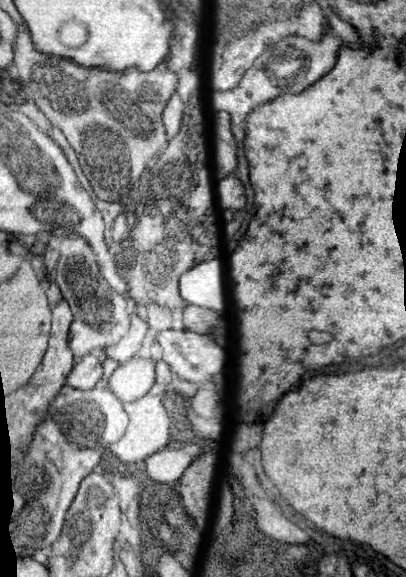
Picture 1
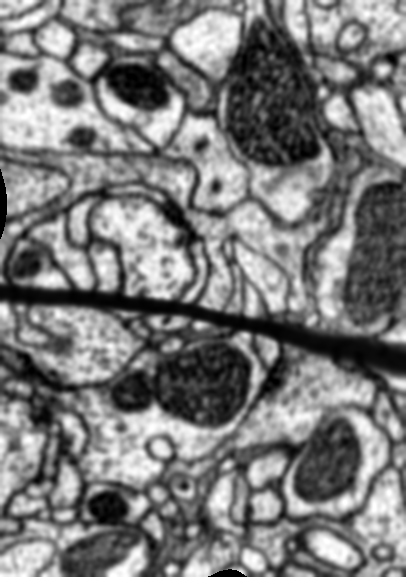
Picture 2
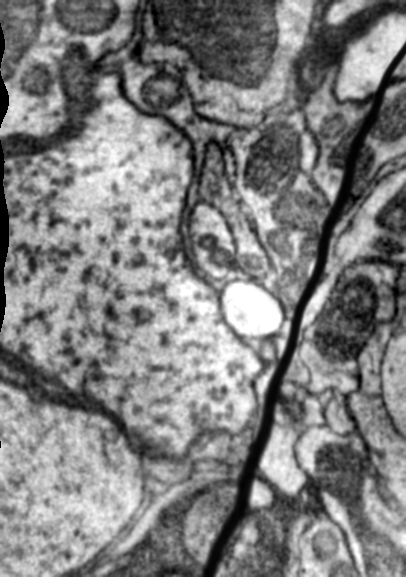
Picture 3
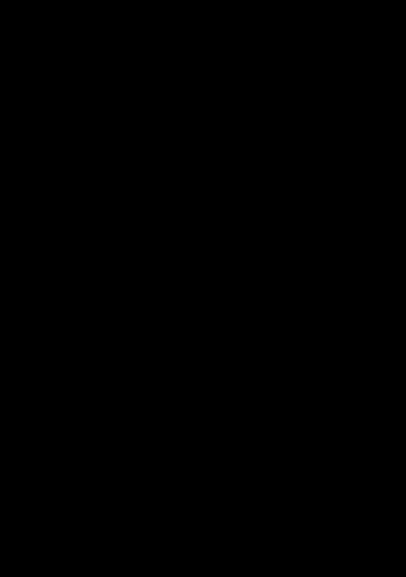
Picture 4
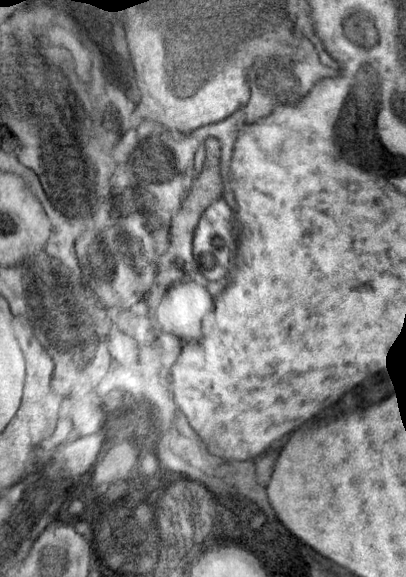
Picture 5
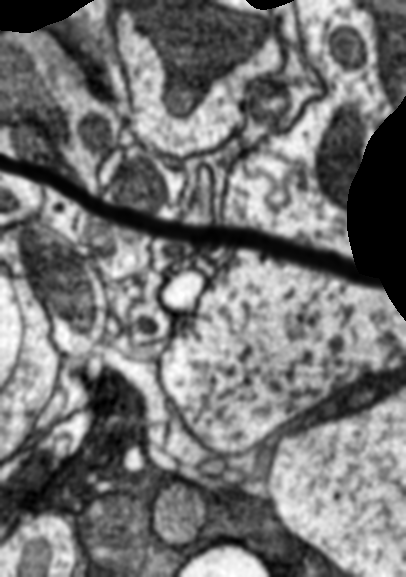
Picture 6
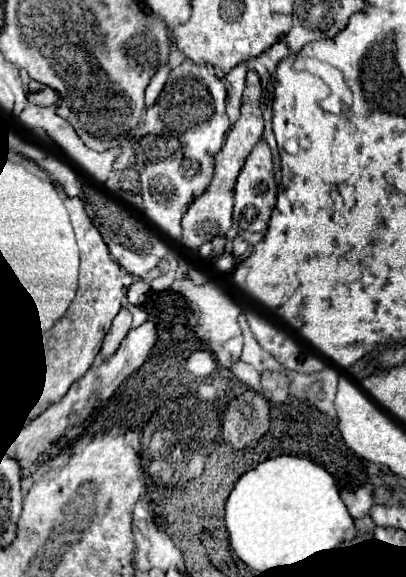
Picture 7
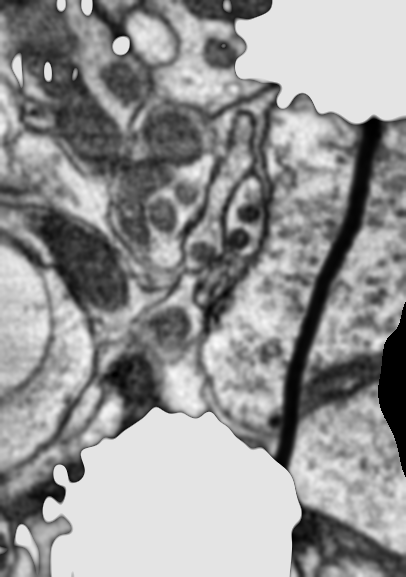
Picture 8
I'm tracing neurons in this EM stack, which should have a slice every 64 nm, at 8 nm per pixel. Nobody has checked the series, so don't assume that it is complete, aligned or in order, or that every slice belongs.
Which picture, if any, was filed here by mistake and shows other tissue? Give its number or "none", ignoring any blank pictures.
2

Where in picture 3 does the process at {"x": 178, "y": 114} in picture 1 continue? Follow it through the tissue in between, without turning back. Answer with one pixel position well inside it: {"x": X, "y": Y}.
{"x": 308, "y": 150}

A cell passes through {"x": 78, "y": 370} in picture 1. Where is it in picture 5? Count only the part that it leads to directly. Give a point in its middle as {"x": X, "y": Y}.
{"x": 61, "y": 433}

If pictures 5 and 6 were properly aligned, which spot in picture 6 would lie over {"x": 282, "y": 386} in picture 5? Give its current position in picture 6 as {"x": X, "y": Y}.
{"x": 277, "y": 373}

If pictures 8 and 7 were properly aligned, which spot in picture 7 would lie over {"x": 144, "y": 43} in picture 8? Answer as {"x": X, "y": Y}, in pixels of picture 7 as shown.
{"x": 165, "y": 6}

